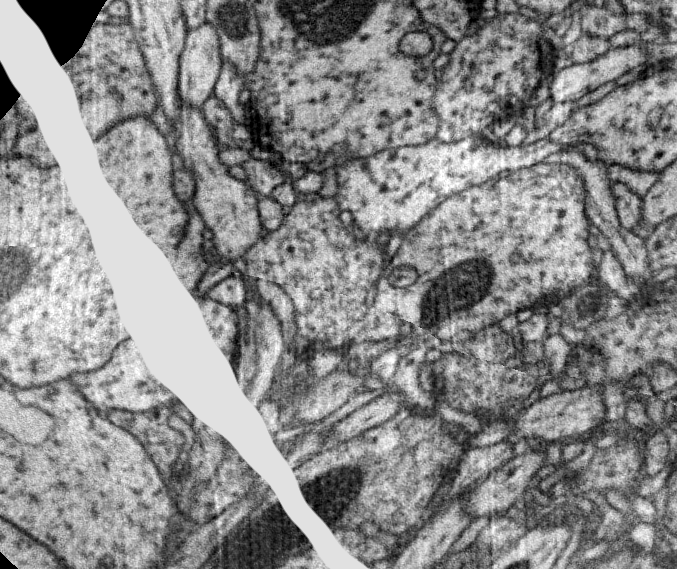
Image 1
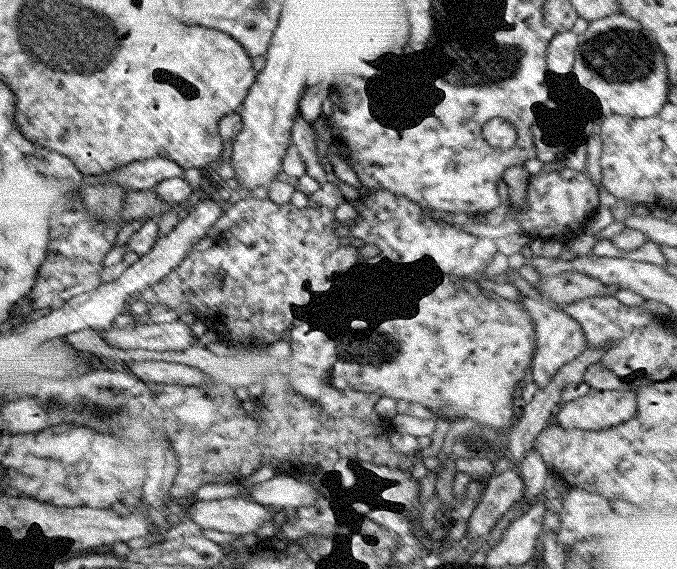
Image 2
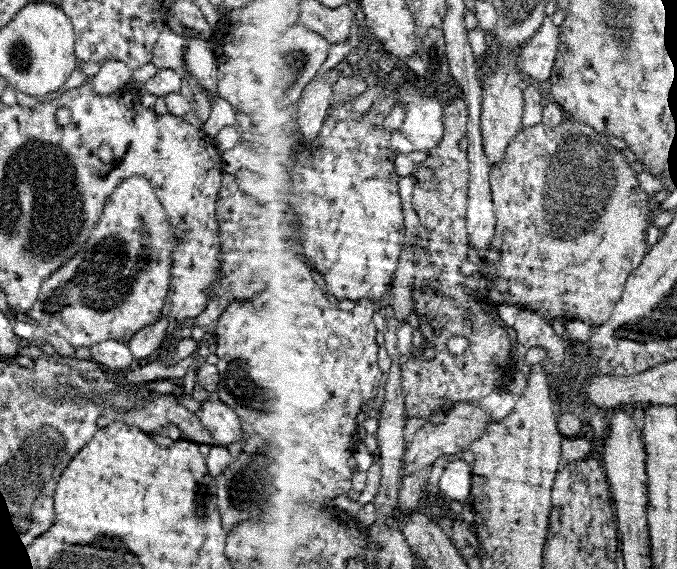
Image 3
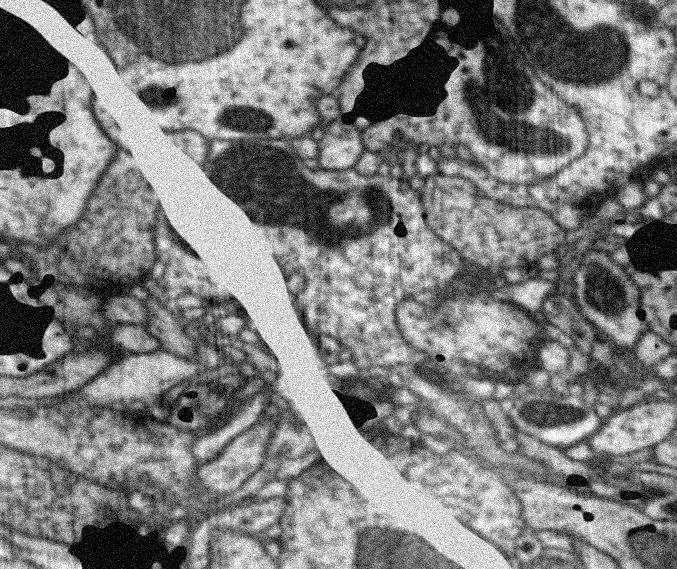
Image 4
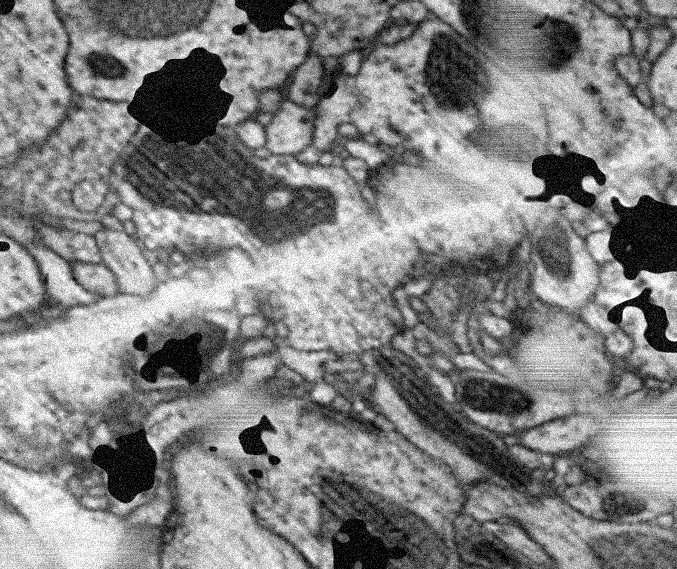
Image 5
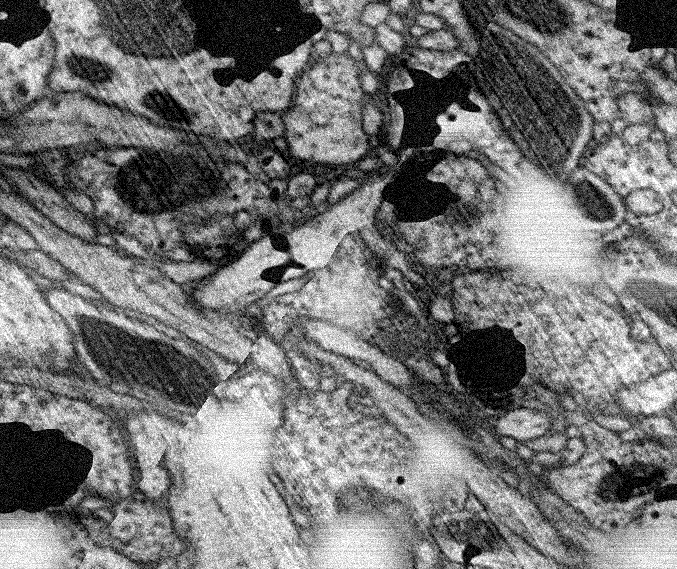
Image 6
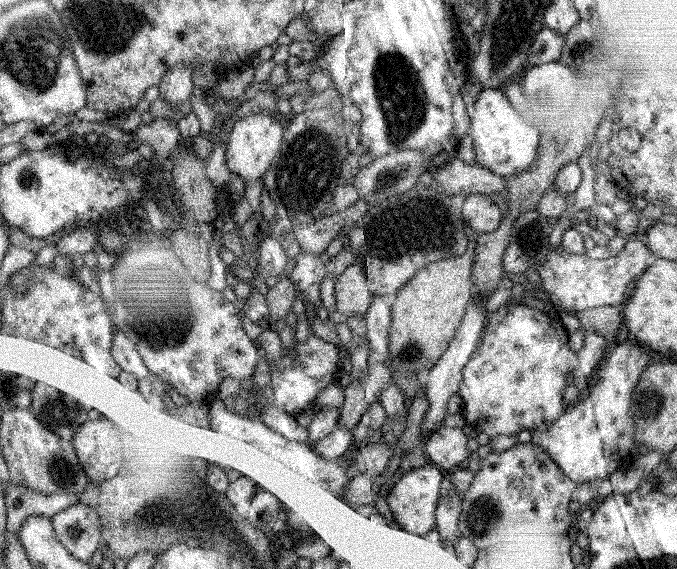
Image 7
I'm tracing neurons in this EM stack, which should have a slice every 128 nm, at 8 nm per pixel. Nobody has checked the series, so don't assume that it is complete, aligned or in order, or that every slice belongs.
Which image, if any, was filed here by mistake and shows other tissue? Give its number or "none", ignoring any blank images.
7

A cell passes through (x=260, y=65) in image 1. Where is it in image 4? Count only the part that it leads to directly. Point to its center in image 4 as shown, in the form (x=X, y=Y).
(x=590, y=53)

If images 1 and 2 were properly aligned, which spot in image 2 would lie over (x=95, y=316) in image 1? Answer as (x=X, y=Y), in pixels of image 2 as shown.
(x=122, y=132)

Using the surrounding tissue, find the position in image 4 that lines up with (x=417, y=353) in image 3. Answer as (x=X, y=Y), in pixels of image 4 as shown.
(x=323, y=364)

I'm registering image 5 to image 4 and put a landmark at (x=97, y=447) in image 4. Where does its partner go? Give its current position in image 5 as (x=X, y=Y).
(x=78, y=380)

